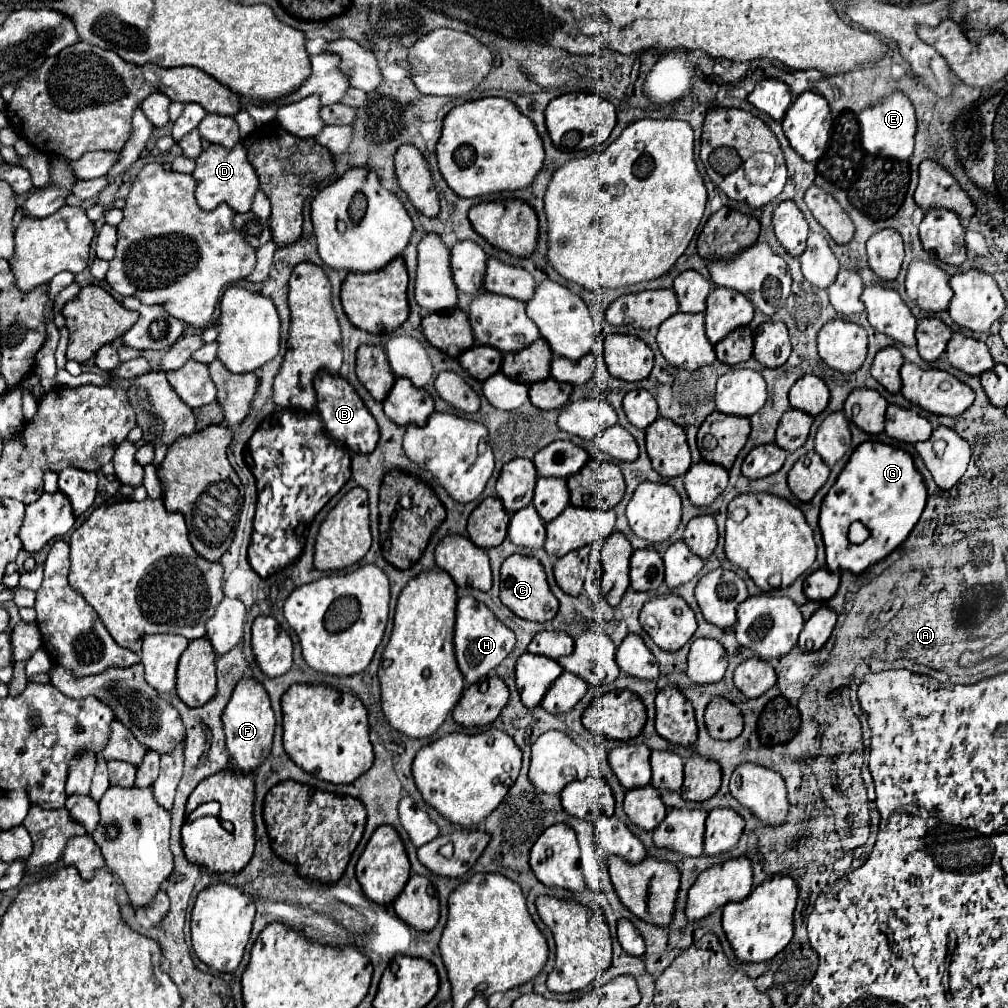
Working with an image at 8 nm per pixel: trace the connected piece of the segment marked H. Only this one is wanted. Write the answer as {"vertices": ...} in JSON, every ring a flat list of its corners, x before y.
{"vertices":[[469,595,459,599,457,623,455,623,455,653,457,653,459,669,467,683,491,675,493,669,513,651,513,645,515,645,515,633,509,627,505,627,485,603]]}

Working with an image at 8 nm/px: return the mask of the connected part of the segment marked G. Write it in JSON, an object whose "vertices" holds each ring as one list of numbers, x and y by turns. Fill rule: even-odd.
{"vertices":[[881,441,861,443,849,457,845,469,841,471,821,505,819,525,825,541,829,571,847,569,851,573,861,573,869,565,885,559,907,539,923,513,925,501,925,481,907,451],[853,521,865,523,871,531,871,537,861,545,853,545,847,539,849,525]]}

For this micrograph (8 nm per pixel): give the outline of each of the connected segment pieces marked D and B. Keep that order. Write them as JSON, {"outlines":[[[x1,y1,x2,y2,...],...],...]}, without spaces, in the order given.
{"outlines":[[[237,143,233,149,225,149,221,145,209,145,197,159,193,177,197,181,195,189,197,203,205,211,213,211,219,203,227,203,235,213,247,213,253,203,253,193,259,189,257,175,251,169,245,147,241,143]],[[317,373,315,389,317,389,317,411,323,419,327,433,333,439,339,439,347,449,353,449,353,451,359,451,359,453,371,453,375,449,377,437,379,437,377,421,367,411,363,399,357,395,353,385,339,375]]]}

